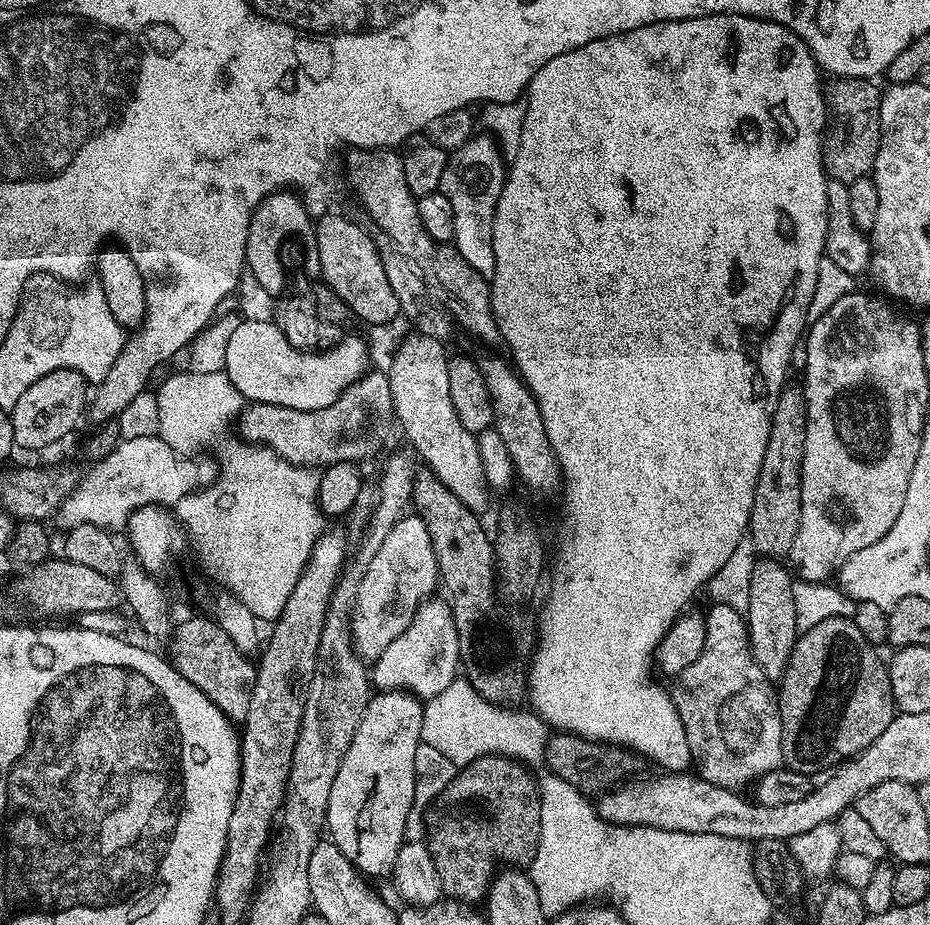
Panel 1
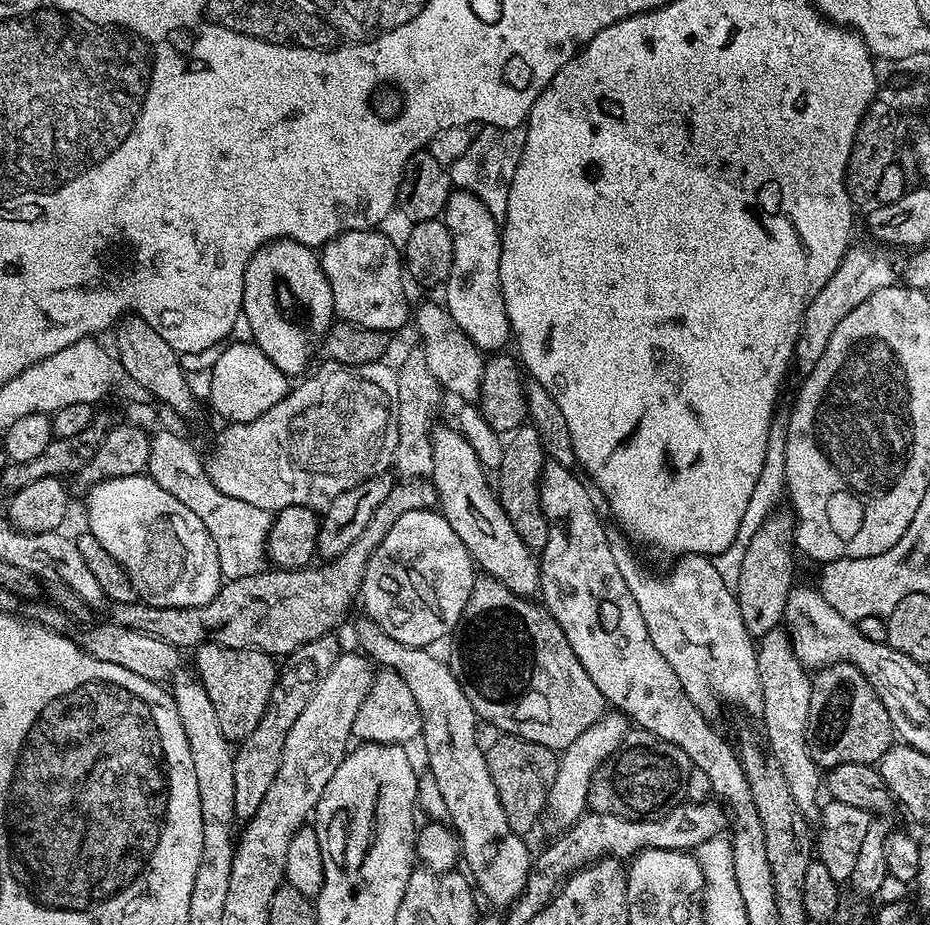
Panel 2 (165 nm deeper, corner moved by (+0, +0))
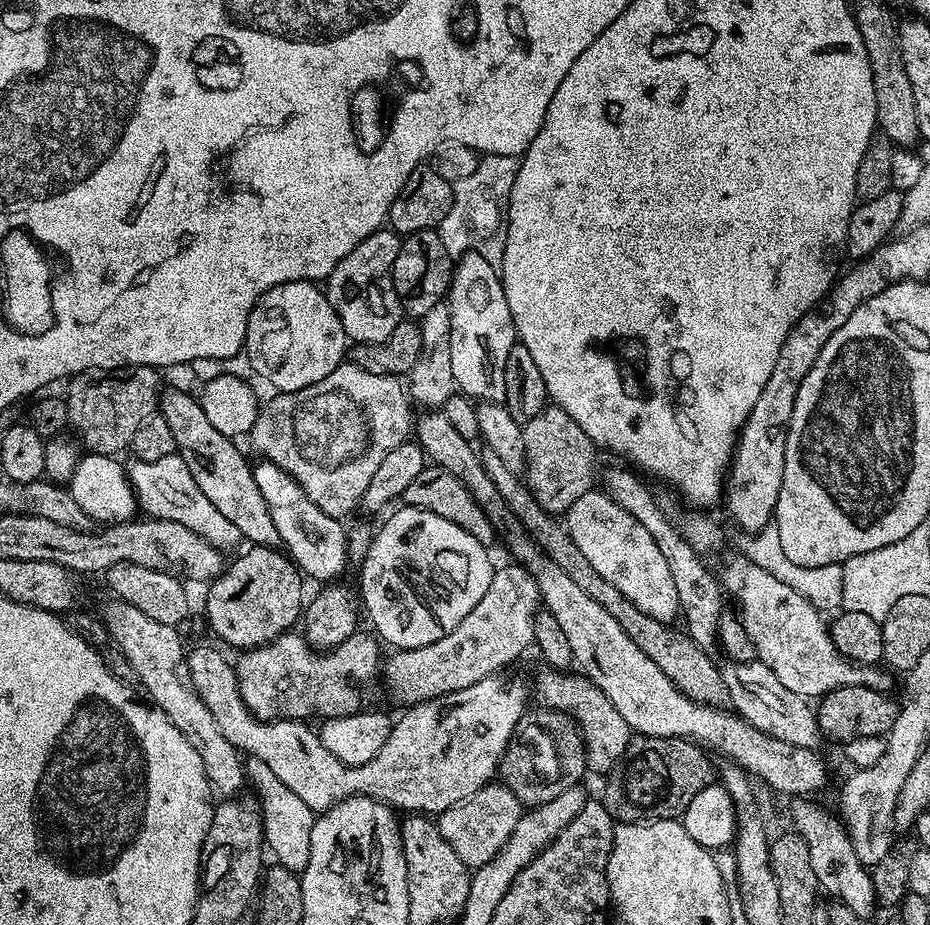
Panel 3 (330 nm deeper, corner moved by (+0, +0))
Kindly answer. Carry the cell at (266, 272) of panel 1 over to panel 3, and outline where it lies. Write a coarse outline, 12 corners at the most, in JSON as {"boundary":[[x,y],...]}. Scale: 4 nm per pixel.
{"boundary":[[310,280],[263,292],[243,351],[276,392],[345,363],[348,335]]}

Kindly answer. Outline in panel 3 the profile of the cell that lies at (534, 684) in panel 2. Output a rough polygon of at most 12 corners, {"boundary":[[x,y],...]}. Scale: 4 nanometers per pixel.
{"boundary":[[544,670],[534,696],[567,712],[591,771],[607,774],[632,741],[626,718],[587,676]]}

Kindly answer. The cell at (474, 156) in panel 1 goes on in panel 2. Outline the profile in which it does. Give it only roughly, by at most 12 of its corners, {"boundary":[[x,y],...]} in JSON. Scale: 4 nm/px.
{"boundary":[[453,191],[443,303],[485,354],[509,343],[500,230],[474,194]]}

